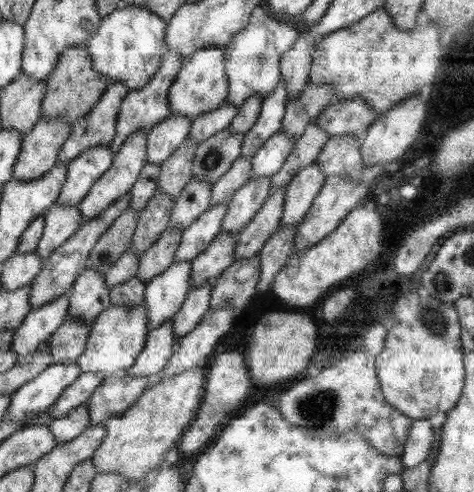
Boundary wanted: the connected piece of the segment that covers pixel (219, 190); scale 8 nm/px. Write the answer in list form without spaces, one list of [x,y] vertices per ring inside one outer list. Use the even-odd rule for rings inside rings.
[[[252,155],[238,157],[229,171],[218,178],[218,181],[213,184],[211,189],[211,206],[229,202],[241,186],[253,177],[252,160]]]

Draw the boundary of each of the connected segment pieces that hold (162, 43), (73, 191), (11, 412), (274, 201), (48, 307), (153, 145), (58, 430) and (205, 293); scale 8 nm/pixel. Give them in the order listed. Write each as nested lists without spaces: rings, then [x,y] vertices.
[[[134,5],[116,7],[110,14],[102,17],[97,31],[85,40],[88,53],[92,57],[94,71],[104,73],[108,77],[108,82],[112,82],[112,84],[114,84],[114,81],[126,83],[128,90],[144,87],[162,64],[163,56],[167,50],[166,41],[164,40],[166,38],[166,27],[167,22],[149,9]]]
[[[108,144],[88,148],[74,157],[68,163],[66,183],[56,204],[78,205],[89,194],[94,182],[112,167],[114,155]]]
[[[70,361],[47,366],[36,378],[20,386],[12,393],[12,402],[8,406],[4,419],[26,421],[38,417],[44,409],[52,407],[58,396],[74,384],[74,380],[82,374],[78,361]]]
[[[287,186],[278,188],[266,198],[263,206],[238,233],[238,243],[234,248],[234,260],[250,258],[262,250],[268,238],[280,226],[280,218],[284,214]]]
[[[67,294],[42,304],[31,311],[16,328],[11,348],[18,356],[30,354],[40,345],[49,343],[52,333],[58,330],[65,317],[69,314],[69,298]]]
[[[171,114],[148,130],[147,164],[160,166],[164,163],[166,158],[187,139],[192,121],[188,115]]]
[[[80,405],[66,413],[64,417],[52,419],[48,425],[57,445],[66,444],[74,437],[82,434],[90,425],[88,405]]]
[[[206,281],[200,286],[191,289],[180,310],[174,314],[172,331],[176,335],[176,340],[194,329],[202,320],[204,314],[210,310],[213,284],[214,282]]]

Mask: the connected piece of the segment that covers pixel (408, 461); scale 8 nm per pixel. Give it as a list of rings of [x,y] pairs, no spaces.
[[[429,419],[413,420],[408,438],[406,439],[404,451],[401,455],[404,468],[414,468],[424,460],[430,460],[430,450],[434,445],[434,428],[430,424]]]

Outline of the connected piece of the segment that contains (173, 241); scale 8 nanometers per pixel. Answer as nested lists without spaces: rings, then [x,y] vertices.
[[[183,228],[167,229],[153,246],[142,252],[136,275],[148,284],[152,277],[164,272],[174,263],[174,254],[182,241],[183,233]]]

